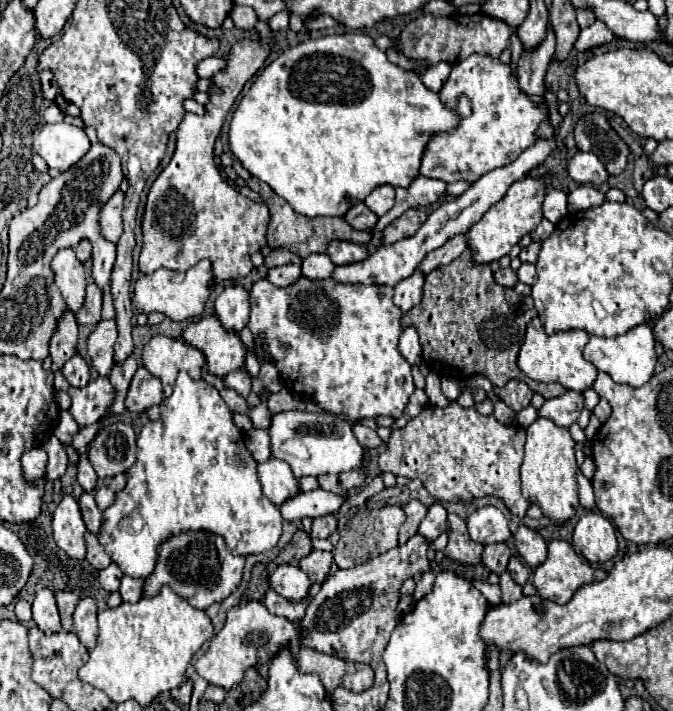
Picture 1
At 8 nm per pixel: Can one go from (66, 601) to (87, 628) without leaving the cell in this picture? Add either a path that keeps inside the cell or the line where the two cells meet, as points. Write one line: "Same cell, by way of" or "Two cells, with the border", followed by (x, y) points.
Two cells, with the border (74, 631), (73, 614), (75, 608), (77, 607), (77, 604), (80, 602), (80, 599)

